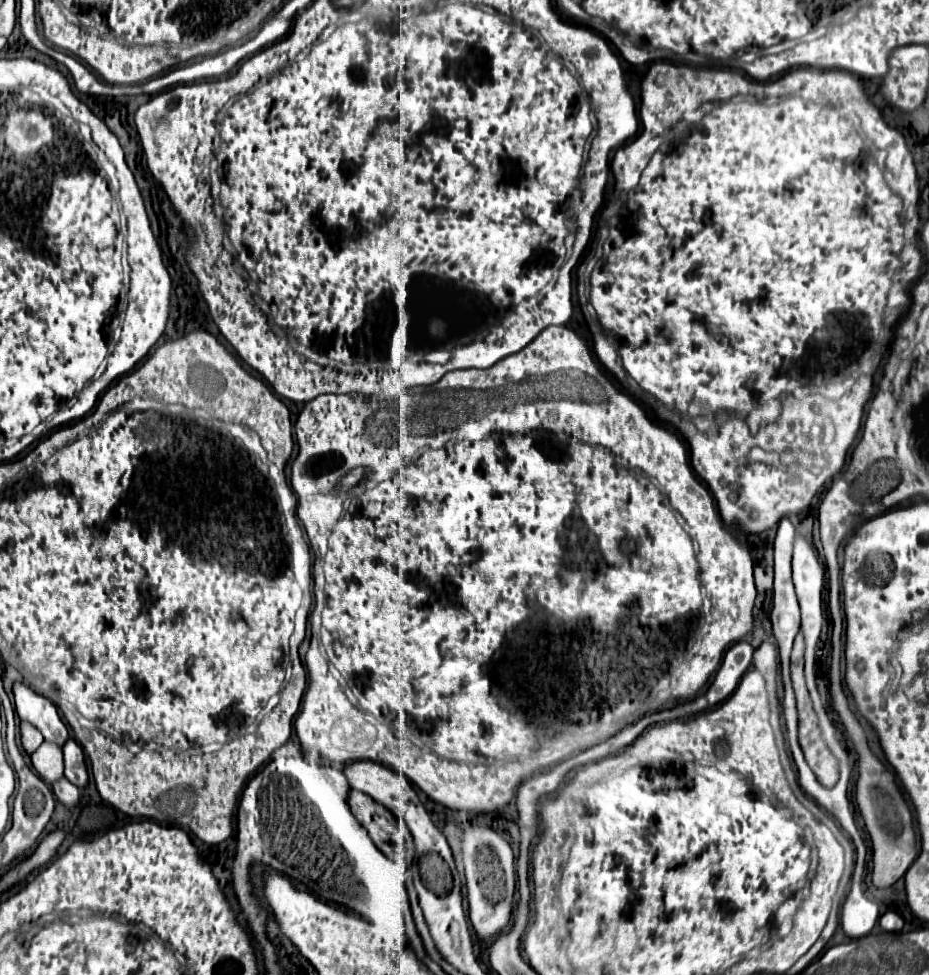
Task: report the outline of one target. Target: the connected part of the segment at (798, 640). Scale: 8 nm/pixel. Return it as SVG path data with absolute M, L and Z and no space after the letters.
M799 633L795 637L795 643L793 643L793 651L791 651L791 683L793 683L793 689L795 689L795 699L797 699L797 713L799 713L799 745L803 749L803 755L805 755L805 761L807 765L811 767L811 771L815 773L817 781L823 785L823 787L833 787L839 779L839 769L837 769L837 763L835 763L835 757L831 755L831 751L827 751L827 745L823 743L821 735L819 735L819 727L817 727L817 715L811 707L811 699L807 695L807 687L805 687L805 679L803 679L803 651L805 651L805 643L803 643L803 635Z

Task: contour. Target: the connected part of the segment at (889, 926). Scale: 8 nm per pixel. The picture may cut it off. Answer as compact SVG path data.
M887 911L885 915L881 915L879 925L881 925L883 931L901 931L901 927L903 927L903 919L901 919L897 913Z

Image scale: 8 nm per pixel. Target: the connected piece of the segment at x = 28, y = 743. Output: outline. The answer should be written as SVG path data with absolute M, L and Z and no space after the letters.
M21 721L21 743L23 743L23 747L25 747L27 753L33 753L43 743L43 735L31 723Z

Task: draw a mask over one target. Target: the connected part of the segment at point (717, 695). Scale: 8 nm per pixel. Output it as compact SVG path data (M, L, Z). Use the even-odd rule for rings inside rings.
M745 641L735 643L723 657L723 663L713 679L713 683L707 689L707 701L709 705L719 705L721 701L725 701L735 687L739 685L743 673L749 669L751 665L751 657L753 657L753 647Z

